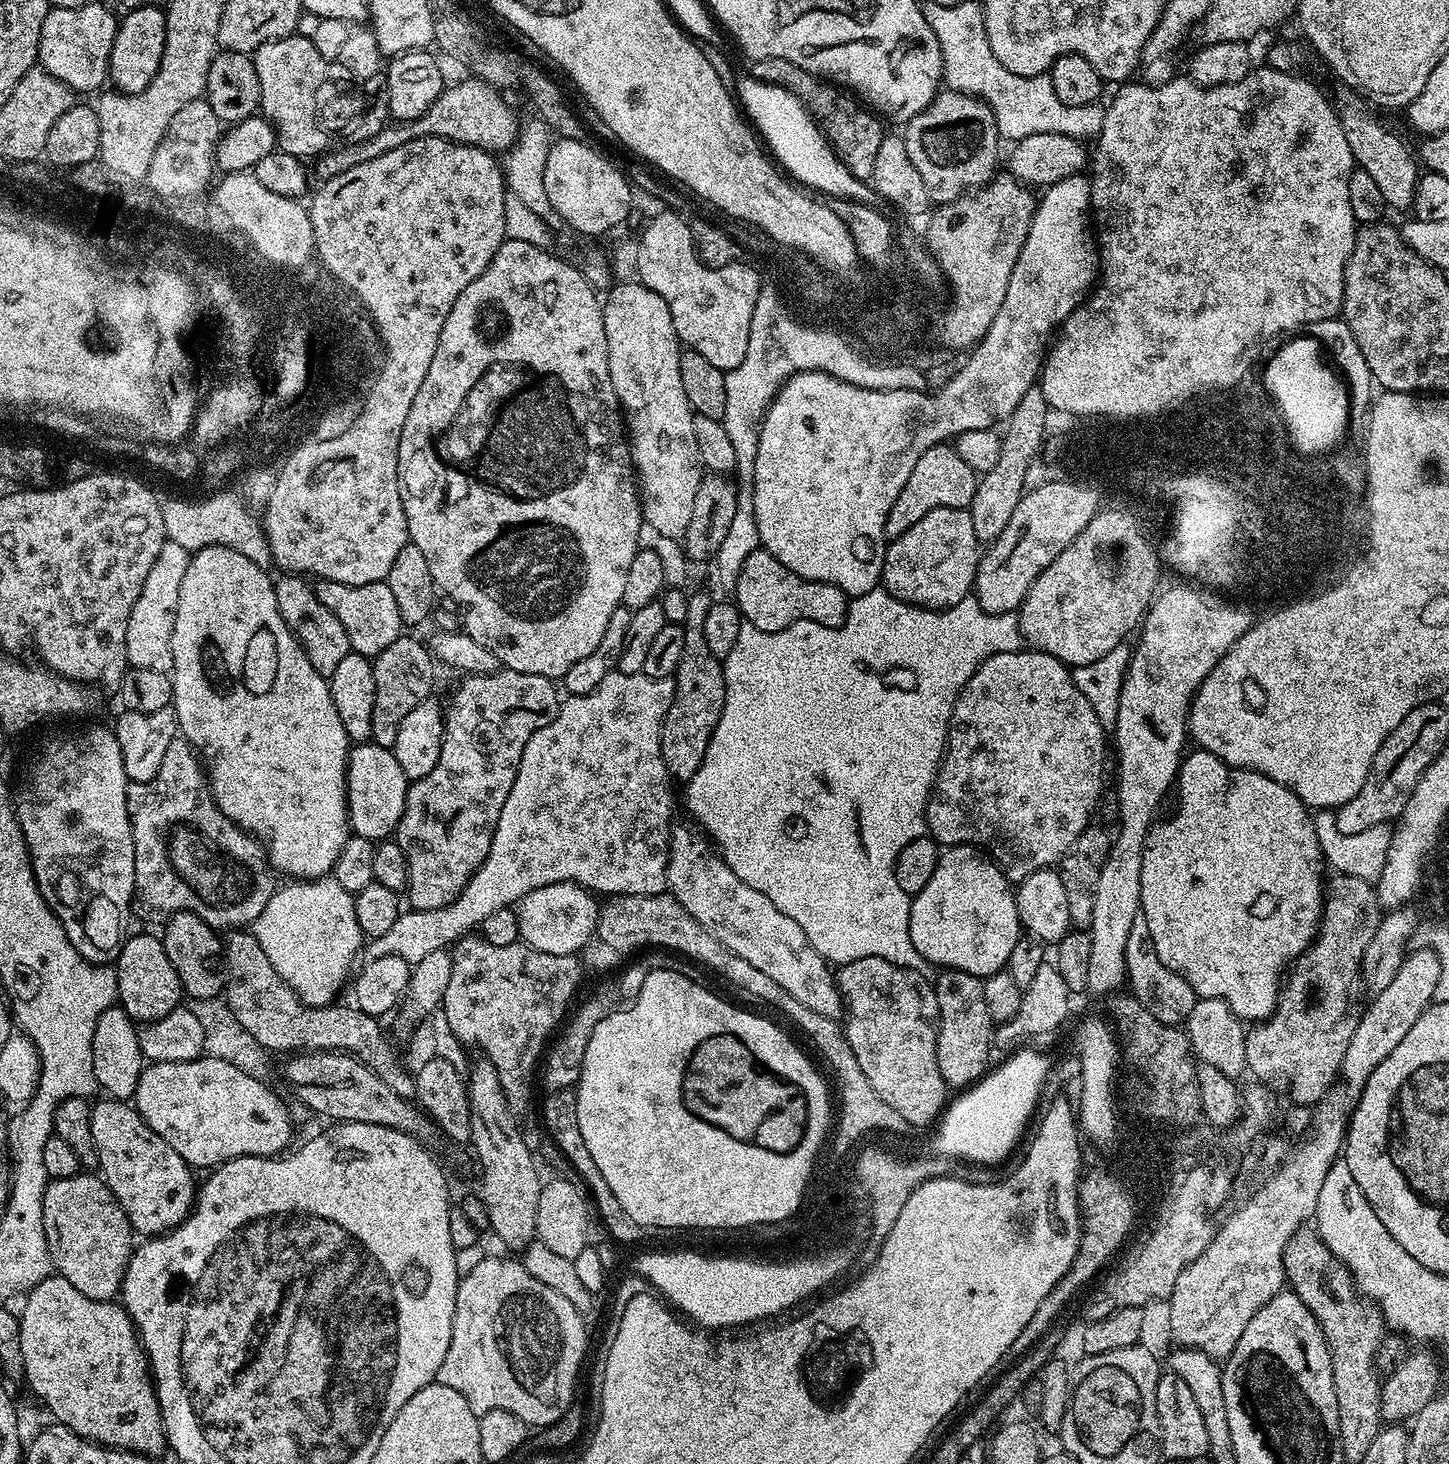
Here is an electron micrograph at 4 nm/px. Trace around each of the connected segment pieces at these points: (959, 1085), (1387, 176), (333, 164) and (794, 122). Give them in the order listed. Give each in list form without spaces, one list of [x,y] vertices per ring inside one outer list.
[[[949,968],[939,973],[940,977],[935,977],[934,987],[936,989],[936,997],[938,998],[938,1006],[940,1007],[940,1022],[936,1025],[936,1057],[938,1058],[938,1070],[942,1070],[942,1078],[948,1083],[949,1089],[964,1090],[976,1083],[989,1071],[990,1063],[988,1064],[988,1048],[990,1052],[990,1041],[994,1036],[994,1025],[990,1014],[986,1010],[986,994],[984,993],[984,981],[979,976],[971,976],[962,970],[954,970]]]
[[[1337,87],[1334,95],[1336,116],[1342,126],[1342,134],[1346,134],[1346,142],[1352,151],[1352,159],[1366,174],[1370,174],[1372,181],[1382,190],[1382,198],[1389,209],[1411,209],[1412,199],[1416,193],[1418,179],[1418,160],[1412,152],[1392,132],[1387,132],[1377,113],[1355,91],[1347,87]]]
[[[466,79],[468,80],[462,81],[461,84],[449,83],[444,93],[434,102],[434,106],[430,106],[430,110],[426,110],[426,114],[416,120],[388,122],[384,128],[378,130],[378,134],[366,141],[348,142],[344,144],[345,148],[333,147],[323,153],[315,161],[319,179],[326,181],[334,178],[356,164],[370,162],[370,158],[378,158],[382,154],[390,154],[390,150],[398,150],[398,146],[406,146],[406,142],[417,140],[420,136],[437,136],[443,140],[453,140],[455,144],[469,144],[493,154],[507,153],[522,131],[522,120],[520,124],[515,110],[503,100],[500,89],[482,80]]]
[[[744,74],[737,78],[736,88],[734,84],[734,96],[739,107],[746,113],[751,127],[774,157],[775,163],[793,181],[799,182],[808,190],[817,188],[818,191],[825,192],[828,198],[854,200],[857,204],[869,206],[877,203],[875,191],[865,181],[850,174],[850,170],[840,161],[828,139],[812,120],[811,114],[785,88],[779,88],[777,84],[758,82],[752,75]]]

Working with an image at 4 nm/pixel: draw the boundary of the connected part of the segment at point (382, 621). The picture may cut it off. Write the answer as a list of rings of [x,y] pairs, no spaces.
[[[317,579],[314,584],[318,594],[318,602],[342,622],[342,630],[346,630],[349,649],[363,656],[374,658],[390,646],[402,635],[402,625],[398,606],[394,603],[394,594],[390,594],[387,582],[370,582],[362,586],[350,586],[346,582],[330,582]]]

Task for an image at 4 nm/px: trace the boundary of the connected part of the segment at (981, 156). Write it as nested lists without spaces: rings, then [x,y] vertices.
[[[941,90],[926,106],[926,110],[910,118],[902,129],[906,154],[910,154],[910,162],[914,162],[914,170],[918,170],[922,182],[926,182],[929,201],[939,206],[948,204],[951,200],[965,195],[969,190],[975,190],[993,179],[996,168],[996,151],[1002,145],[1001,137],[996,131],[996,119],[988,105],[974,96],[964,92]]]

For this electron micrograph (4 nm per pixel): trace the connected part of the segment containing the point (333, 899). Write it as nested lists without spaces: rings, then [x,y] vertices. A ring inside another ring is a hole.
[[[301,880],[288,882],[277,887],[276,893],[266,902],[266,910],[258,914],[257,920],[250,926],[252,935],[258,938],[258,946],[266,950],[266,958],[270,958],[270,966],[280,972],[280,977],[300,996],[302,1003],[309,1008],[321,1008],[333,1003],[344,984],[344,979],[353,971],[352,959],[361,951],[362,937],[358,918],[354,914],[356,901],[353,893],[347,892],[335,882],[319,882],[317,880]]]

